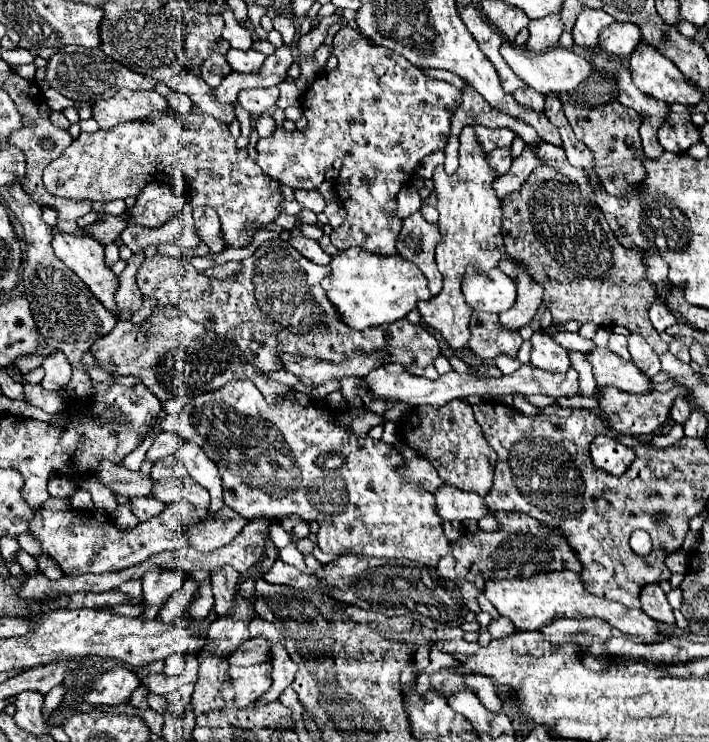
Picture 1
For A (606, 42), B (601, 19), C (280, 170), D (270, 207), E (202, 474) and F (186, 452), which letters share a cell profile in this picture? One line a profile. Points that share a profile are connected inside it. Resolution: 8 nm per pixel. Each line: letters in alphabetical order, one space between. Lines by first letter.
A
B
C
D
E F

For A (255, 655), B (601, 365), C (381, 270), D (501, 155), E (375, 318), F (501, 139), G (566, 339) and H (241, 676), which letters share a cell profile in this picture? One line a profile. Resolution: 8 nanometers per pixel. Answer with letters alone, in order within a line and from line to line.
A
B
C E
D
F
G
H

